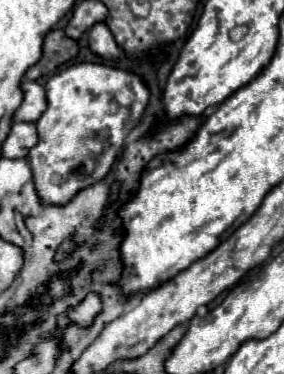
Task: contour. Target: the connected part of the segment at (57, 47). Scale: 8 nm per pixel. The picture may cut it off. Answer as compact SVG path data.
M54 28L46 34L46 40L44 40L44 52L42 52L42 58L38 64L34 64L28 72L26 72L26 78L28 80L36 80L44 74L52 74L58 66L66 64L68 60L72 60L76 54L78 54L78 40L74 38L68 38L64 34L64 30L60 28Z

